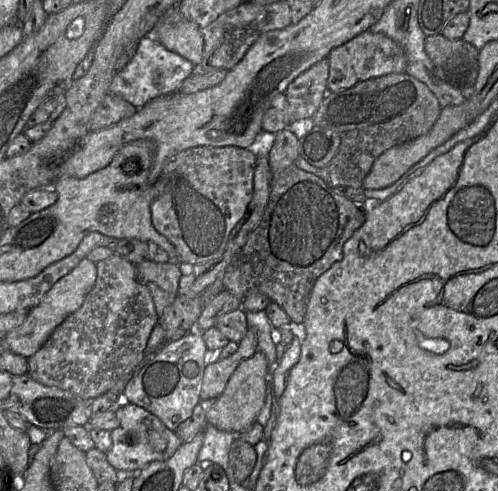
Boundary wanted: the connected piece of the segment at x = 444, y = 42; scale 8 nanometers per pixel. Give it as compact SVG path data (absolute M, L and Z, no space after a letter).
M441 33L427 36L425 51L436 67L436 75L455 86L466 84L466 75L477 67L479 50L463 39L450 40Z

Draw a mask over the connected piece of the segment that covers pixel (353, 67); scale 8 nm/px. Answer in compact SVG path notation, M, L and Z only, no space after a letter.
M366 30L328 55L329 76L327 92L339 92L371 78L392 73L405 73L407 58L402 46L381 33Z

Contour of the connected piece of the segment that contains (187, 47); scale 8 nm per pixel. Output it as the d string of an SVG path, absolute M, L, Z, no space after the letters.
M177 7L169 9L153 31L153 36L168 50L177 53L193 65L202 61L204 38L201 28L185 20Z

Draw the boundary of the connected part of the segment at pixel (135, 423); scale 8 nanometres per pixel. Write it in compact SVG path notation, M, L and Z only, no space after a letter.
M121 401L115 407L119 426L111 430L112 446L106 452L108 462L121 475L136 474L152 461L169 459L183 443L176 433L168 429L154 414L143 407Z

